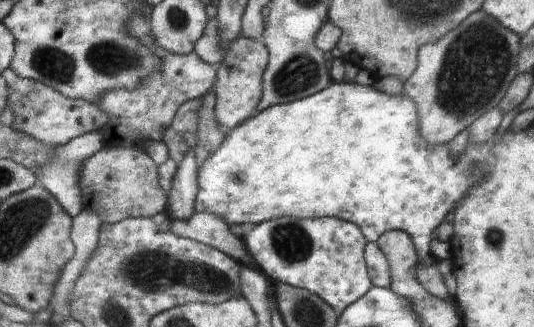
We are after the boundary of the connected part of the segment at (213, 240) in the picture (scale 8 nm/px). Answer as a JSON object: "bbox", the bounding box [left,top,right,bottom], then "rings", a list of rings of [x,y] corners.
{"bbox":[173,212,251,265],"rings":[[[195,212],[189,220],[181,221],[173,230],[179,236],[191,238],[221,250],[243,265],[251,263],[243,238],[232,234],[228,223],[211,212]]]}

